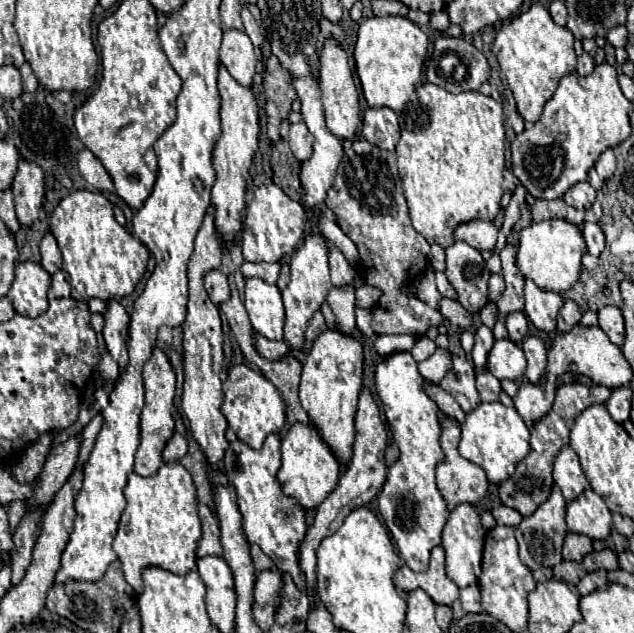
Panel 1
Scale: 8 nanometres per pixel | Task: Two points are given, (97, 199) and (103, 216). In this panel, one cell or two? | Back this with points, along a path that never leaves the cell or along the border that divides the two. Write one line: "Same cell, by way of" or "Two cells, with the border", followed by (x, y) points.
Same cell, by way of (93, 211)

